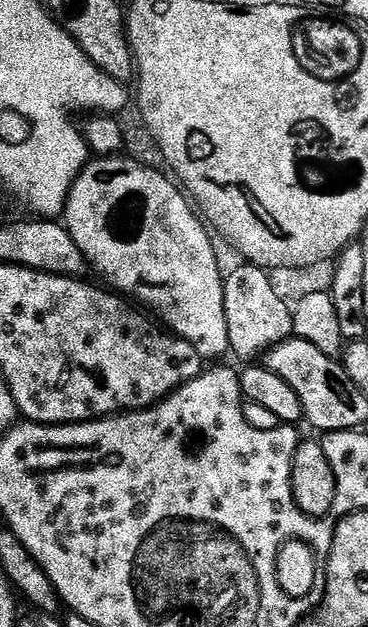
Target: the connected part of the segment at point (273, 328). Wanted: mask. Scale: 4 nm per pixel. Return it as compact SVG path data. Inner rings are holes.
M248 262L242 265L224 277L227 334L232 355L241 360L253 360L293 336L293 314L290 305L275 294L275 286L271 286L271 275L266 269Z

